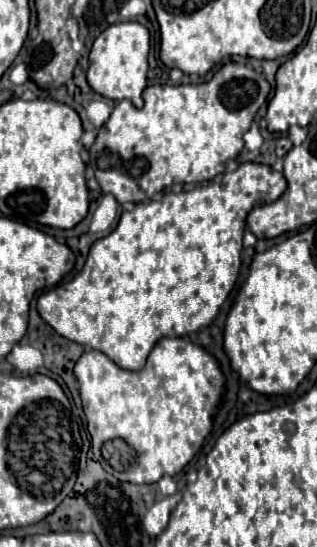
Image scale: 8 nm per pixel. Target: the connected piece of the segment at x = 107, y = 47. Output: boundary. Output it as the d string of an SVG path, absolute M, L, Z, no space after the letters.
M125 21L109 25L95 41L89 51L87 81L99 95L121 101L129 99L135 107L143 107L141 93L147 87L147 55L149 55L149 31L137 21Z

